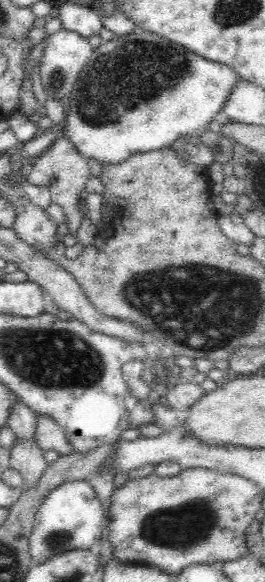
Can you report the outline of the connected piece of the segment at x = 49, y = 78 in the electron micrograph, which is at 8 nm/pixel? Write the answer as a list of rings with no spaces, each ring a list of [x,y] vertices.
[[[63,28],[45,39],[45,48],[38,62],[39,80],[43,86],[43,92],[47,94],[48,98],[57,100],[70,98],[71,93],[75,90],[81,70],[93,51],[94,49],[91,48],[86,37]]]

